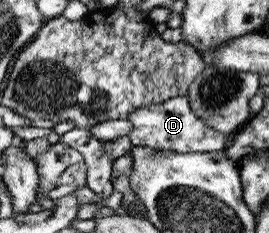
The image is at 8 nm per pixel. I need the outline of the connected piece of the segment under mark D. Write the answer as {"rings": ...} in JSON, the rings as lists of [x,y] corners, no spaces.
{"rings":[[[178,96],[156,105],[151,103],[133,111],[128,120],[133,123],[129,138],[132,146],[173,149],[180,153],[224,151],[231,143],[233,134],[224,134],[208,127],[191,112],[187,96]]]}

